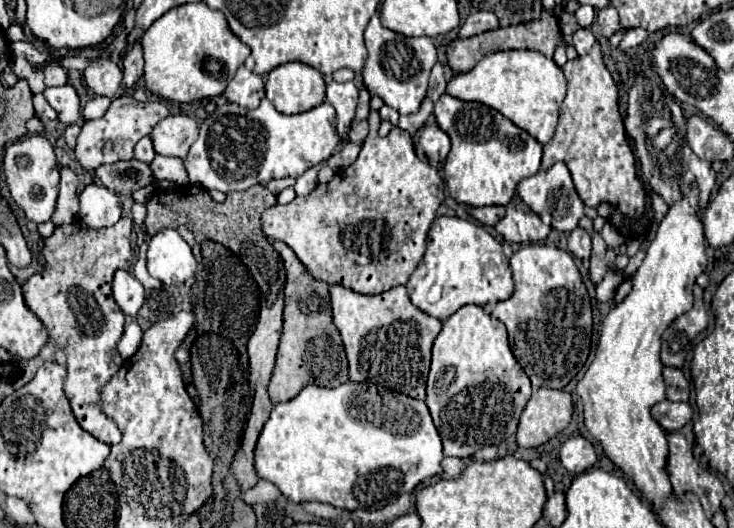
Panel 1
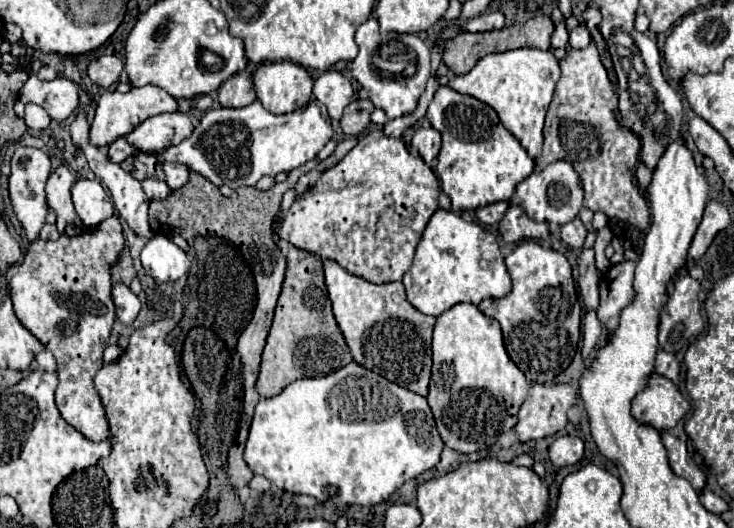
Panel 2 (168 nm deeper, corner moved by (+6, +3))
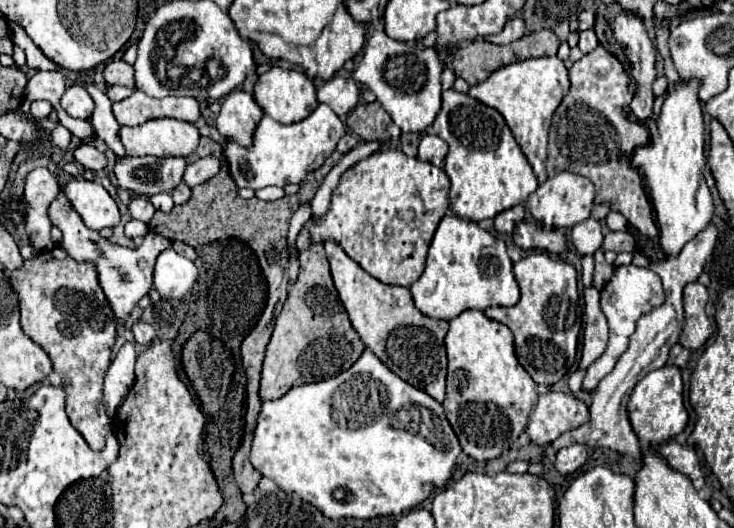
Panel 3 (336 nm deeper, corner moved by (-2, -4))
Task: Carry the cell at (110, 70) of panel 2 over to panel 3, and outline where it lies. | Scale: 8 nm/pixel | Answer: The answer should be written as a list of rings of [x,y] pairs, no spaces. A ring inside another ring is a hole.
[[[121,59],[121,61],[111,61],[111,63],[105,67],[103,77],[105,77],[107,85],[127,85],[127,87],[133,87],[133,85],[135,85],[133,67],[127,65],[123,59]]]

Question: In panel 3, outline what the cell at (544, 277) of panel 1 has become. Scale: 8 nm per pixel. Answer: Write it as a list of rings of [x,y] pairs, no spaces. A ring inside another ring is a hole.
[[[535,251],[513,265],[515,279],[521,287],[521,299],[517,305],[503,309],[487,309],[485,315],[499,323],[505,323],[515,337],[515,353],[523,369],[537,385],[557,383],[575,363],[581,309],[577,293],[577,271],[565,261],[551,259],[545,251]]]

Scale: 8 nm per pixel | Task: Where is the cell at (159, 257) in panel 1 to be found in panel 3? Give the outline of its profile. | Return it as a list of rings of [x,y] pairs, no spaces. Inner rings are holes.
[[[173,249],[163,251],[155,263],[153,287],[165,299],[181,299],[191,291],[197,279],[197,267],[187,257],[175,253]]]

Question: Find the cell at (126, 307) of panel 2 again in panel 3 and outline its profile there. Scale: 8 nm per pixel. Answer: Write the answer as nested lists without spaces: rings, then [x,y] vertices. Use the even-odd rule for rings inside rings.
[[[137,319],[137,321],[133,323],[131,331],[133,331],[133,335],[135,335],[135,341],[137,341],[139,345],[149,345],[149,343],[151,343],[151,339],[155,337],[155,331],[153,331],[153,327],[151,327],[149,323],[145,323],[143,319]]]

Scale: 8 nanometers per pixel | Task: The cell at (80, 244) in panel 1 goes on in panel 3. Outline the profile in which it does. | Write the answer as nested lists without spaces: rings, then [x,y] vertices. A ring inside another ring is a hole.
[[[39,253],[37,257],[25,261],[21,269],[11,273],[11,285],[19,295],[21,307],[21,327],[23,331],[45,349],[45,353],[53,361],[53,369],[63,379],[63,389],[67,393],[67,417],[71,425],[85,437],[93,451],[101,451],[105,447],[105,439],[111,433],[111,417],[103,413],[103,377],[111,363],[111,347],[115,345],[117,329],[115,329],[115,313],[105,299],[105,293],[97,279],[97,267],[93,263],[73,261],[67,253]]]

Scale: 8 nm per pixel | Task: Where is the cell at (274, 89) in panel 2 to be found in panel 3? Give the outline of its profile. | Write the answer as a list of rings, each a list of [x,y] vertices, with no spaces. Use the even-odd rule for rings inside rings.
[[[273,65],[267,73],[259,75],[253,95],[255,95],[255,101],[259,103],[259,107],[279,123],[297,123],[297,121],[309,117],[319,105],[317,89],[307,75],[293,71],[293,69],[277,67],[277,65]]]

